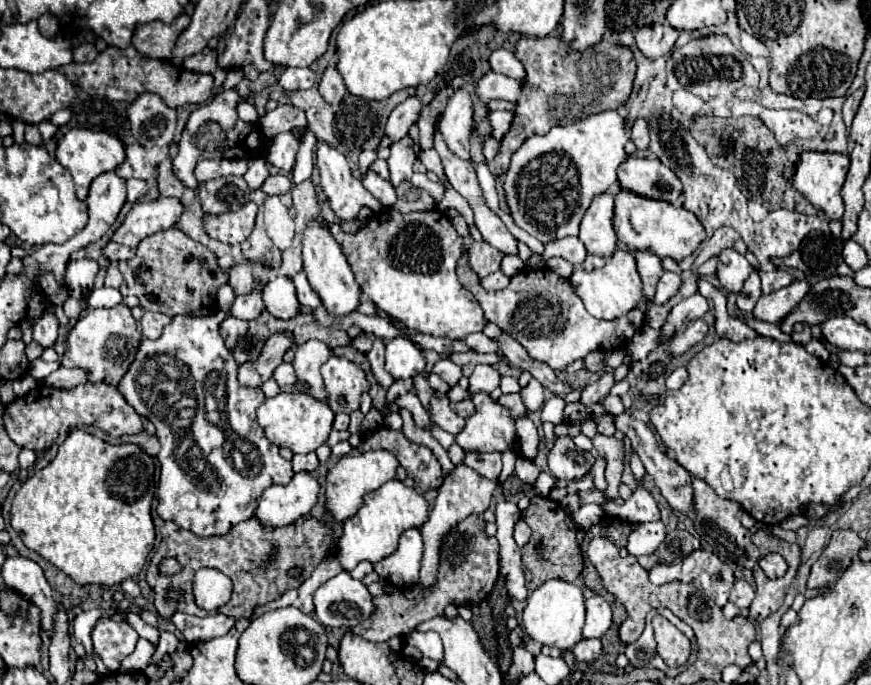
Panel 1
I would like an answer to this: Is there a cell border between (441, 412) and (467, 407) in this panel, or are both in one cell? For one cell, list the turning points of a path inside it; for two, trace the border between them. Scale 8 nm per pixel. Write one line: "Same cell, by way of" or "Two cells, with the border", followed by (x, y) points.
Two cells, with the border (451, 401), (450, 408), (454, 412), (457, 412), (460, 416), (462, 416), (462, 418), (466, 419)

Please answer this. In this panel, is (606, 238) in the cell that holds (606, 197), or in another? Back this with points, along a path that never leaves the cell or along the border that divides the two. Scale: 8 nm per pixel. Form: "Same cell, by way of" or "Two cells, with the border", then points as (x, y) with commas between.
Same cell, by way of (602, 218)

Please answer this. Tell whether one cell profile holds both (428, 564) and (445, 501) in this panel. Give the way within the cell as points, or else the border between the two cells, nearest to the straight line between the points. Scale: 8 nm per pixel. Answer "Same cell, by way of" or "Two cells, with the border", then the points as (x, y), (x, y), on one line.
Same cell, by way of (432, 532)

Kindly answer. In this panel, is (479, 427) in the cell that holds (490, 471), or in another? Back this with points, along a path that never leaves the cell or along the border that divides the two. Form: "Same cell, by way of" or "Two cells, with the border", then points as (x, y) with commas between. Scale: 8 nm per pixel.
Two cells, with the border (465, 451), (498, 451), (502, 453)

